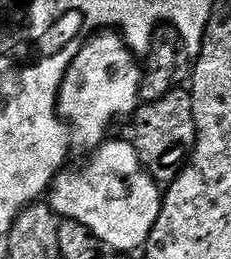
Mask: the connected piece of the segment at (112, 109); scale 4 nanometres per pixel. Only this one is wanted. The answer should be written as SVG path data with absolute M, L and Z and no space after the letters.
M92 35L73 58L59 91L59 115L69 125L72 141L88 150L97 149L108 139L115 116L130 117L136 111L142 80L140 61L122 35Z

